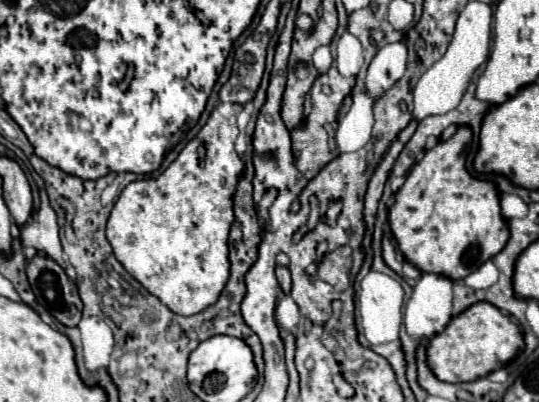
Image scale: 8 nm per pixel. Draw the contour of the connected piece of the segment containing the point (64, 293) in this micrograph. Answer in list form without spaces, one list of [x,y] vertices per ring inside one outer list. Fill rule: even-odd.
[[[34,255],[28,261],[26,271],[38,303],[44,305],[62,325],[76,327],[82,313],[82,301],[76,285],[70,283],[64,269],[56,261],[50,261],[50,257]]]

